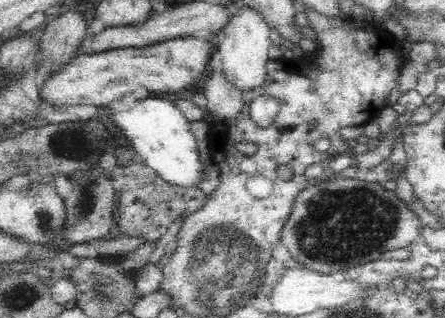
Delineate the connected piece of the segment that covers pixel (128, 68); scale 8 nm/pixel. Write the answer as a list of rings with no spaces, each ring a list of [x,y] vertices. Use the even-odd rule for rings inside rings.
[[[195,37],[169,39],[145,48],[122,48],[100,53],[91,53],[77,55],[69,62],[65,62],[51,71],[47,78],[43,78],[41,86],[37,87],[37,102],[39,106],[45,104],[51,106],[53,110],[58,108],[69,108],[75,104],[83,106],[105,107],[113,100],[123,98],[127,92],[133,92],[139,87],[147,88],[152,92],[175,92],[181,88],[194,86],[202,77],[208,62],[210,53],[210,44],[207,41],[196,39]]]

